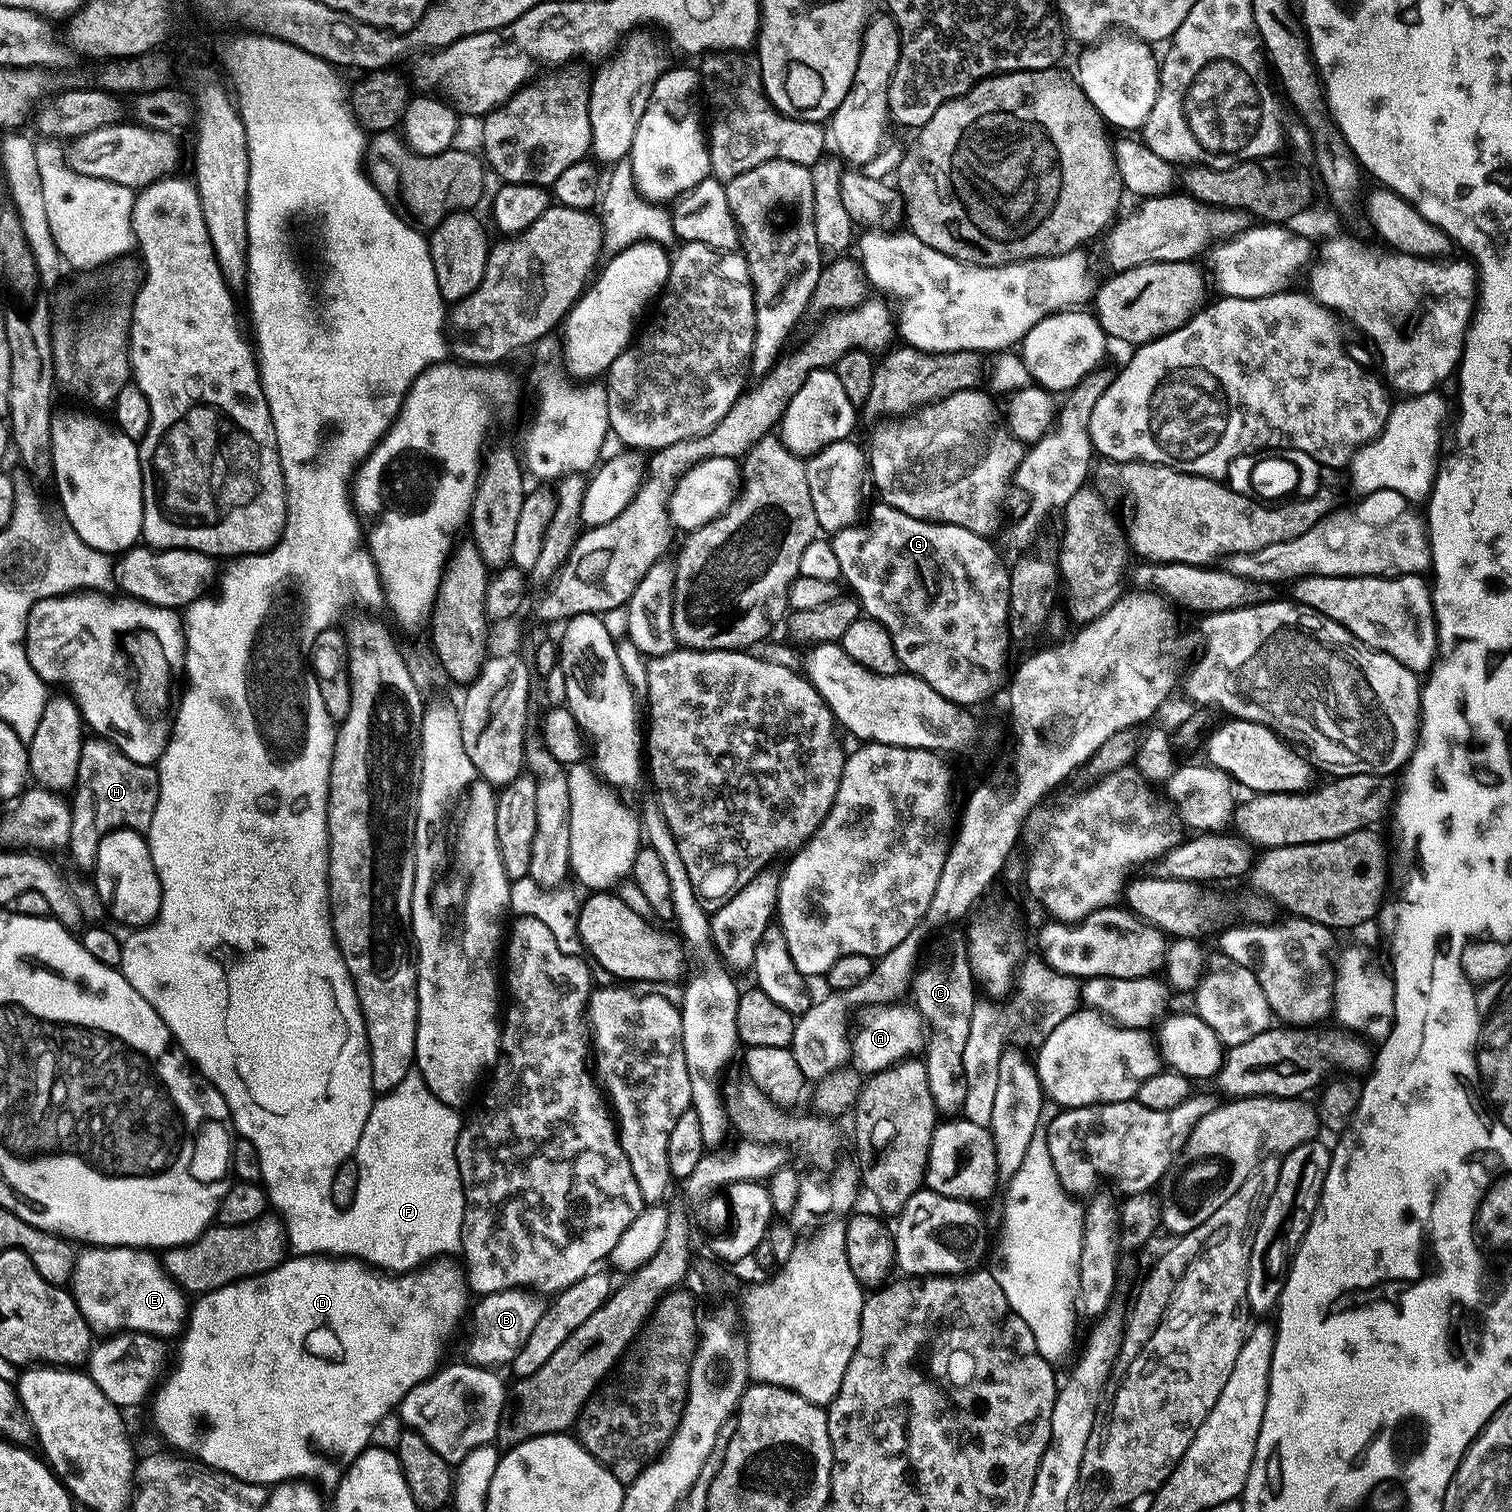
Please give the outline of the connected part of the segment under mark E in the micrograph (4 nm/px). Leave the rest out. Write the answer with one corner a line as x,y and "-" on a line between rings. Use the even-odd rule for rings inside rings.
88,1246
76,1257
70,1291
96,1334
121,1330
148,1332
157,1338
175,1337
185,1327
190,1311
185,1293
169,1279
159,1259
143,1248

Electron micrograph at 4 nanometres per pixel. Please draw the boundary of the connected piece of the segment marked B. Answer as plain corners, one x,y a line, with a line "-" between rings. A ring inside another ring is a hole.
517,1288
480,1296
477,1304
475,1301
471,1305
467,1317
468,1341
464,1344
463,1359
479,1368
493,1370
499,1369
499,1364
511,1365
526,1338
530,1338
530,1330
534,1330
534,1326
538,1326
538,1318
542,1318
546,1306
540,1300
541,1297
534,1292

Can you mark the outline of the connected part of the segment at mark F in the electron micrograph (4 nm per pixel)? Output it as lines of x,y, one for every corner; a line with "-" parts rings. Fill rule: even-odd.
415,1070
408,1072
406,1078
402,1078
402,1082
398,1082
398,1086
394,1086
394,1090
383,1093
373,1103
370,1118
366,1118
366,1126
360,1135
354,1157
358,1165
358,1190
354,1194
351,1204
344,1207
338,1206
333,1212
328,1212
328,1216
336,1216
336,1220
324,1220
324,1212
308,1212
308,1216
304,1216
304,1212
300,1212
300,1220
296,1220
296,1216
292,1216
292,1220
282,1220
287,1247
298,1256
355,1258
388,1274
410,1272
435,1261
437,1258
451,1257
448,1256
451,1252
459,1253
462,1222
464,1221
464,1187
462,1186
462,1178
458,1170
458,1158
456,1157
456,1147
462,1127
462,1116
460,1120
460,1115
461,1113
457,1109
446,1106
446,1102
442,1102
432,1093
430,1086
426,1086
426,1082
421,1078
419,1072

